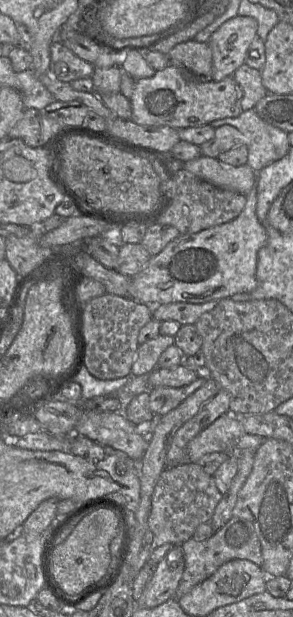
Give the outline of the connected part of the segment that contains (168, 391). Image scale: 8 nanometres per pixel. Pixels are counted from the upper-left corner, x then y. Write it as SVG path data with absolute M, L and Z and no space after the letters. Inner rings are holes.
M198 377L189 385L181 387L154 387L149 390L149 408L156 416L176 409L187 397L202 387L206 378Z

